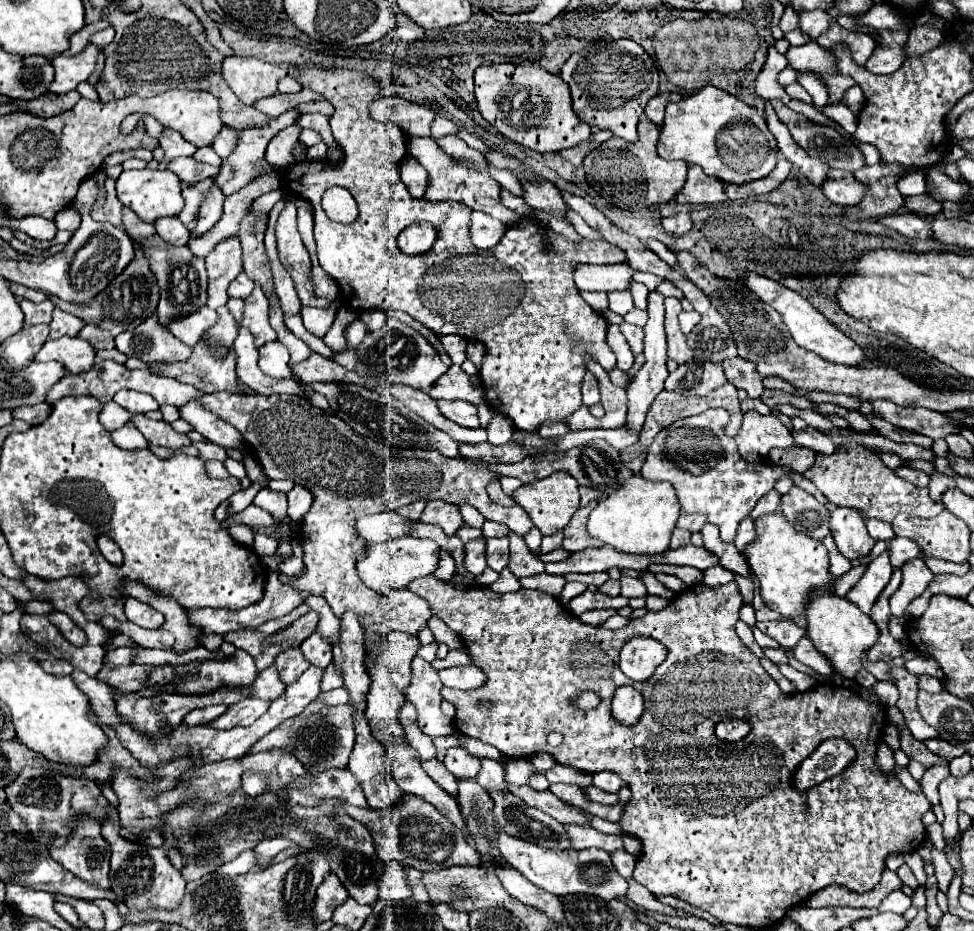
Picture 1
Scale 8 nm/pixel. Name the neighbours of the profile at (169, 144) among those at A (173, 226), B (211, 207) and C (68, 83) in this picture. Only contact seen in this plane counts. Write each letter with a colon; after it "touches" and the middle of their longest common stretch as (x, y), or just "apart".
A: apart
B: apart
C: apart

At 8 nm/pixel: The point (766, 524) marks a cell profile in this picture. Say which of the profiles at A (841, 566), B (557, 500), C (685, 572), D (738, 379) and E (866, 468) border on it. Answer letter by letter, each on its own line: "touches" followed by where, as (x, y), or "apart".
A: touches (828, 559)
B: apart
C: apart
D: apart
E: apart

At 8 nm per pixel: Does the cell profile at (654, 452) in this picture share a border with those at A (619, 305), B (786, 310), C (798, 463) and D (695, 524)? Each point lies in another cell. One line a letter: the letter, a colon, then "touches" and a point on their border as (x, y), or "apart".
A: apart
B: apart
C: touches (781, 464)
D: touches (695, 513)

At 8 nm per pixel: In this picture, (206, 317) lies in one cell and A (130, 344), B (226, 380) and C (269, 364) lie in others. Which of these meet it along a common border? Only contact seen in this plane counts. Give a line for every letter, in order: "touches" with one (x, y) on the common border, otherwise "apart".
A: touches (177, 338)
B: touches (206, 329)
C: apart

